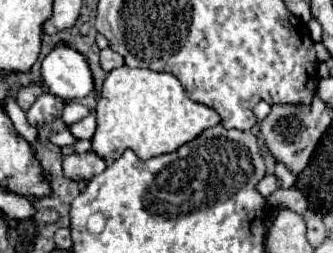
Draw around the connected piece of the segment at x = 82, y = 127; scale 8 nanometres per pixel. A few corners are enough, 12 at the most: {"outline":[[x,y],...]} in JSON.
{"outline":[[89,113],[69,131],[77,139],[91,139],[97,129],[95,113]]}

